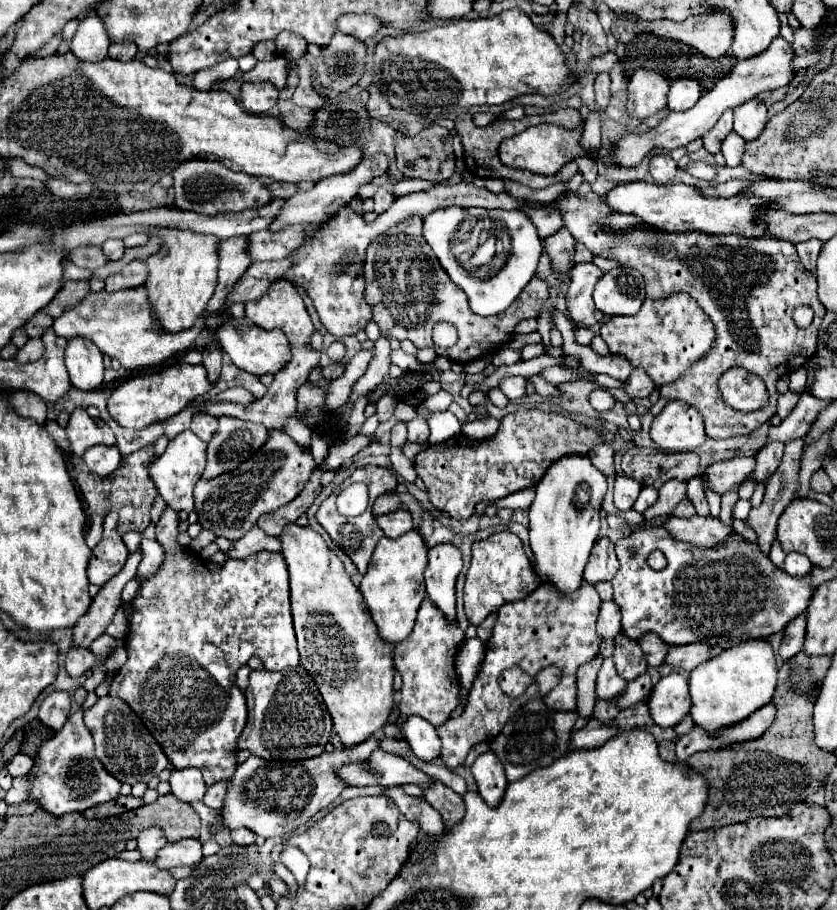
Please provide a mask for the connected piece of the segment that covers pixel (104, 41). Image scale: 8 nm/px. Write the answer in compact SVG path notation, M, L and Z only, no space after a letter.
M96 13L88 15L82 19L78 25L78 31L72 39L70 51L74 53L76 59L96 63L106 59L108 47L112 41L108 41L108 33L104 31L104 25L100 23L100 17Z

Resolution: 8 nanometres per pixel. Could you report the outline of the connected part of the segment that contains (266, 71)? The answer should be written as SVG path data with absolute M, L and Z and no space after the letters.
M278 55L278 57L274 57L272 61L256 63L256 67L254 67L252 71L248 71L248 73L242 75L242 83L268 79L268 81L276 83L276 87L284 89L284 85L286 85L286 75L288 75L288 61L286 61L286 57Z

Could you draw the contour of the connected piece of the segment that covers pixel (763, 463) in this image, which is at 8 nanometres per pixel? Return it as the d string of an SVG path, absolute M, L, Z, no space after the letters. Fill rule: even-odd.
M770 441L758 455L756 455L756 471L752 475L752 481L766 481L772 471L776 471L776 467L782 461L782 453L784 453L784 443L780 441Z

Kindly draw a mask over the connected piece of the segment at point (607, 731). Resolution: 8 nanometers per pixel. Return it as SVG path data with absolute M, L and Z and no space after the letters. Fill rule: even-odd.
M590 719L590 723L584 729L572 733L570 751L590 751L590 749L596 749L612 735L616 735L616 725L614 723L602 725L602 723L596 723L594 719Z

